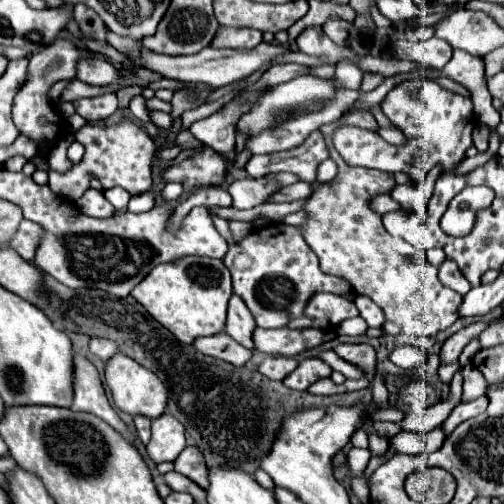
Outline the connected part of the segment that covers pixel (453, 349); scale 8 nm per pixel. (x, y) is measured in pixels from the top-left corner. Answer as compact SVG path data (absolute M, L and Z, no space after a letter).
M478 322L478 324L472 324L472 326L468 326L468 328L456 332L454 336L450 336L450 338L444 342L442 352L440 352L442 362L444 362L444 364L456 362L458 356L460 356L460 352L464 350L464 346L466 346L472 338L476 338L476 336L484 330L484 326L488 326L488 324L486 324L486 322Z

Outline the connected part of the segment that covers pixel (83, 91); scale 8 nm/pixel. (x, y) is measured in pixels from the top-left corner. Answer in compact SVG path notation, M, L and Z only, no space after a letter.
M70 80L70 84L64 88L64 98L62 102L74 102L76 98L88 98L88 96L96 96L96 86L88 86L80 80Z

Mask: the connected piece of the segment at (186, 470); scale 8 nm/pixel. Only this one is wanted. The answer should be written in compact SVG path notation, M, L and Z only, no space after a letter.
M188 446L180 452L180 456L174 462L174 470L178 474L188 476L192 482L196 482L200 488L208 490L208 468L204 462L204 456L194 446Z

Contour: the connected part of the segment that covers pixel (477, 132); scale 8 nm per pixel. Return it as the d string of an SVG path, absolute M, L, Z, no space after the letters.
M480 124L474 128L474 146L478 148L478 152L486 152L488 150L488 136L490 136L490 128Z

